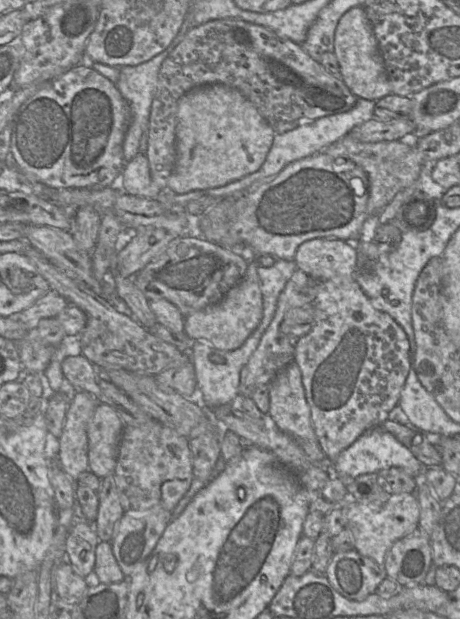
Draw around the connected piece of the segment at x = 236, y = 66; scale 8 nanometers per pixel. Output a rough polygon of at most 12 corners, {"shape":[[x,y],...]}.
{"shape":[[238,19],[194,27],[163,61],[146,156],[160,191],[179,100],[239,90],[276,134],[358,100],[300,44]]}

